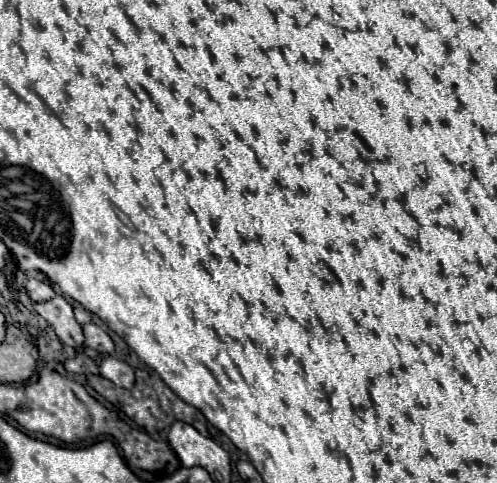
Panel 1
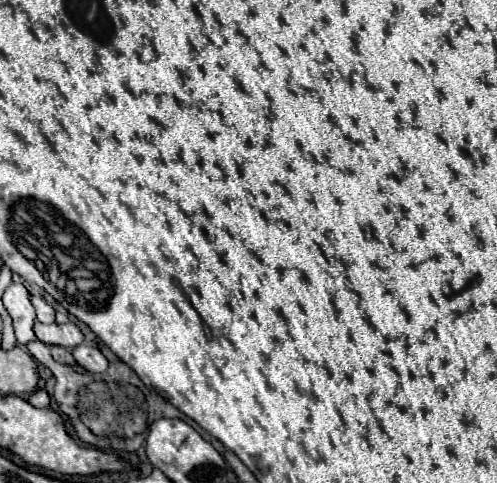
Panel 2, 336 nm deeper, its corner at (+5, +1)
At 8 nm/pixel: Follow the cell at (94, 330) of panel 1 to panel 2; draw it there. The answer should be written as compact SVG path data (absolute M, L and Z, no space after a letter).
M36 321L34 325L34 331L36 331L36 337L44 343L54 343L54 345L62 345L62 347L76 347L84 341L80 329L72 323L66 323L66 325L58 325L58 323L40 323Z

